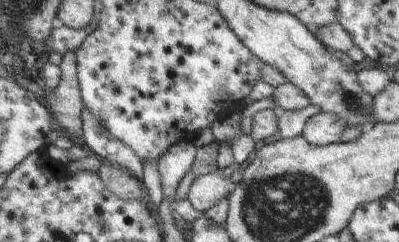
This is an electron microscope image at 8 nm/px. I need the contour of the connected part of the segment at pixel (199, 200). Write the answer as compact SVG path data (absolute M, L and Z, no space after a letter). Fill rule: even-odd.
M215 169L214 173L199 175L190 187L187 198L201 213L205 213L221 199L228 199L234 184L229 177L223 175L223 169Z

